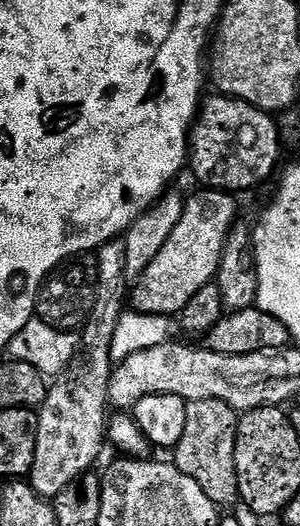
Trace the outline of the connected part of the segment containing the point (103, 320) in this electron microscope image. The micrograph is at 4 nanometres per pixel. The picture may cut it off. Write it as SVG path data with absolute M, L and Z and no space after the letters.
M121 239L110 240L96 253L96 302L90 318L81 329L81 349L65 372L49 385L46 400L37 409L38 427L36 434L36 458L32 460L32 470L28 483L36 494L53 501L60 490L76 482L76 478L95 467L102 443L108 440L108 393L112 361L110 347L112 334L116 334L116 322L128 304L128 281L124 266L126 245Z

